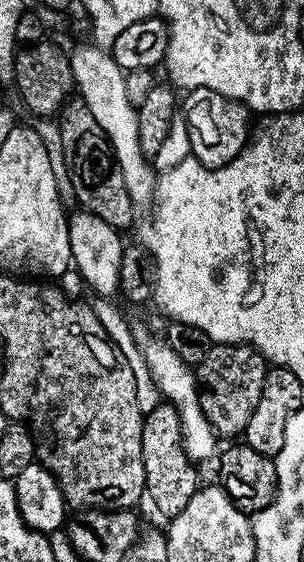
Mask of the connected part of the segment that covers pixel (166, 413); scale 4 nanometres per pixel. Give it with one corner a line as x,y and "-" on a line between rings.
160,401
151,412
143,416
143,431
141,432
141,456
145,460
145,484
147,485
145,494
155,505
155,510
159,514
164,514
164,519
170,520
177,516
177,512
181,512
181,508
185,508
185,504
189,504
189,500
193,500
193,496
201,489
201,481
199,482
199,474
196,463
192,462
191,457
185,452
183,447
183,429
181,428
181,420
179,414
170,402

